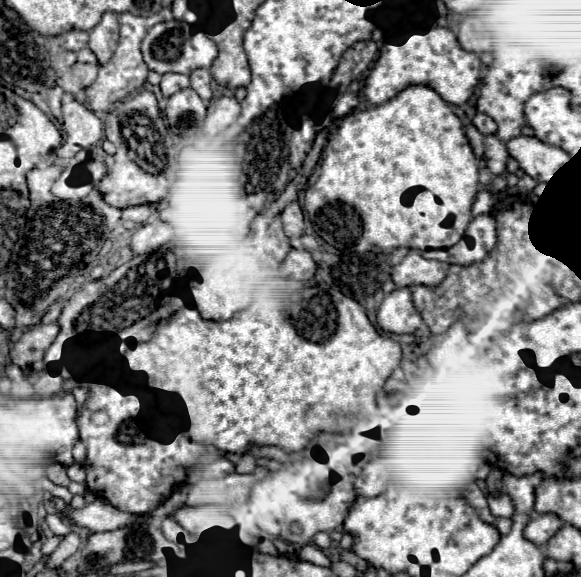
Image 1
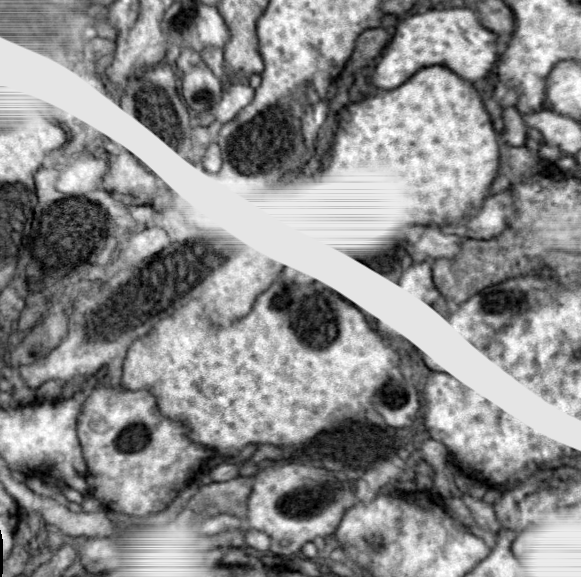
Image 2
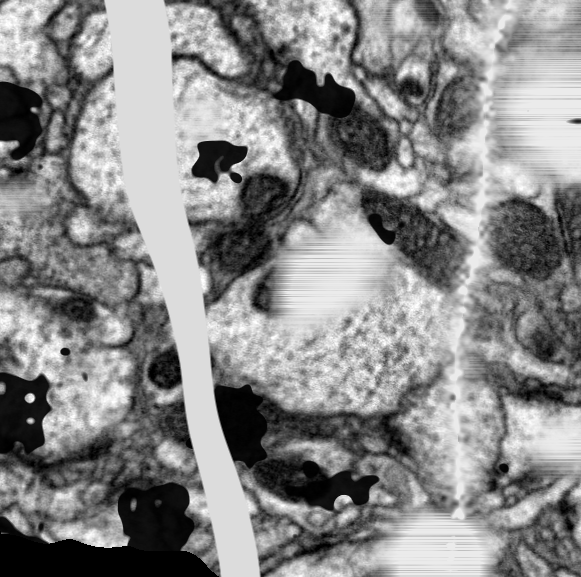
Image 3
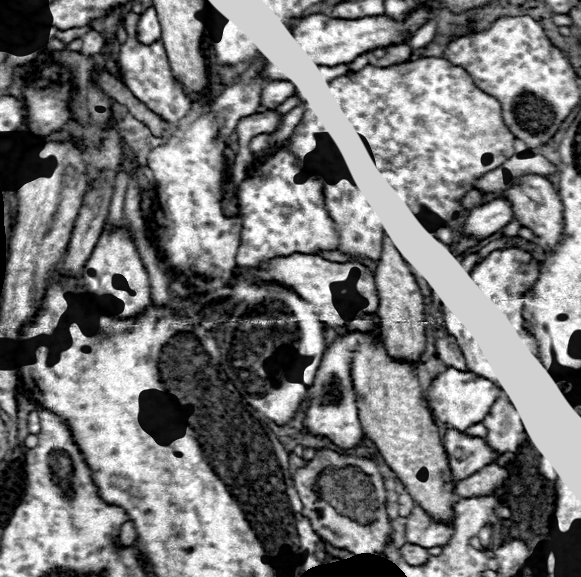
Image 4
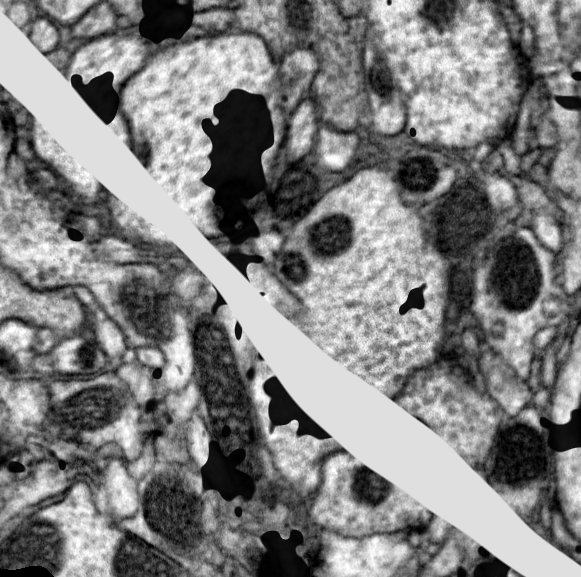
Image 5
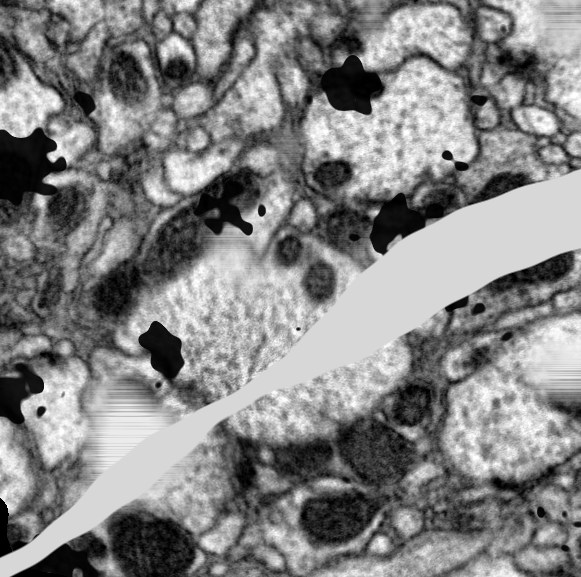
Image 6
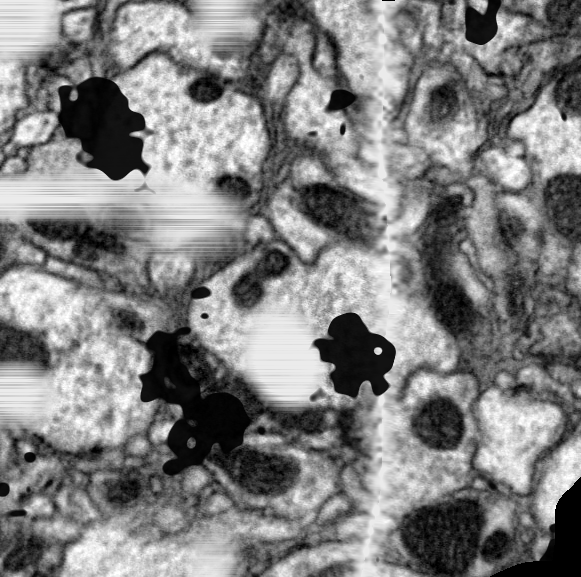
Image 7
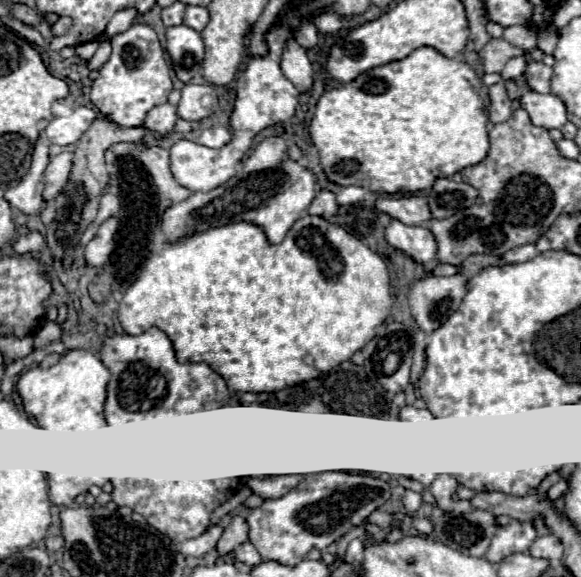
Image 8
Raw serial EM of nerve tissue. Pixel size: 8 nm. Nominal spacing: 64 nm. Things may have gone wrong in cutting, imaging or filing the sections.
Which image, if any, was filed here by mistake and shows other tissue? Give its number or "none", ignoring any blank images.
4

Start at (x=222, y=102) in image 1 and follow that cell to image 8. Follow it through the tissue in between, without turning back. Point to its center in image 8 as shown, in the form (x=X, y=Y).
(x=197, y=102)

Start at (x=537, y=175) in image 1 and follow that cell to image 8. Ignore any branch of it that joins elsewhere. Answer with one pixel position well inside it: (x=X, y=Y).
(x=546, y=111)

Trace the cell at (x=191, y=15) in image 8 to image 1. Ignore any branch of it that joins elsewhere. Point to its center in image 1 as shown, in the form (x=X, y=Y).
(x=200, y=81)

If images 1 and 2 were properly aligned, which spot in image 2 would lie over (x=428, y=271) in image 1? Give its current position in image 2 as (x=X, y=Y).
(x=447, y=247)

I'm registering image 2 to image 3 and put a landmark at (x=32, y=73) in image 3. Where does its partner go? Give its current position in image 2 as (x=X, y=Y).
(x=535, y=66)

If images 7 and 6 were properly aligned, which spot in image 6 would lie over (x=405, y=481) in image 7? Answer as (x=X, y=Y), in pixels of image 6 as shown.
(x=186, y=493)

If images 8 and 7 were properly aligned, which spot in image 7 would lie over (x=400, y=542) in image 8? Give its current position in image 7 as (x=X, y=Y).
(x=182, y=501)

